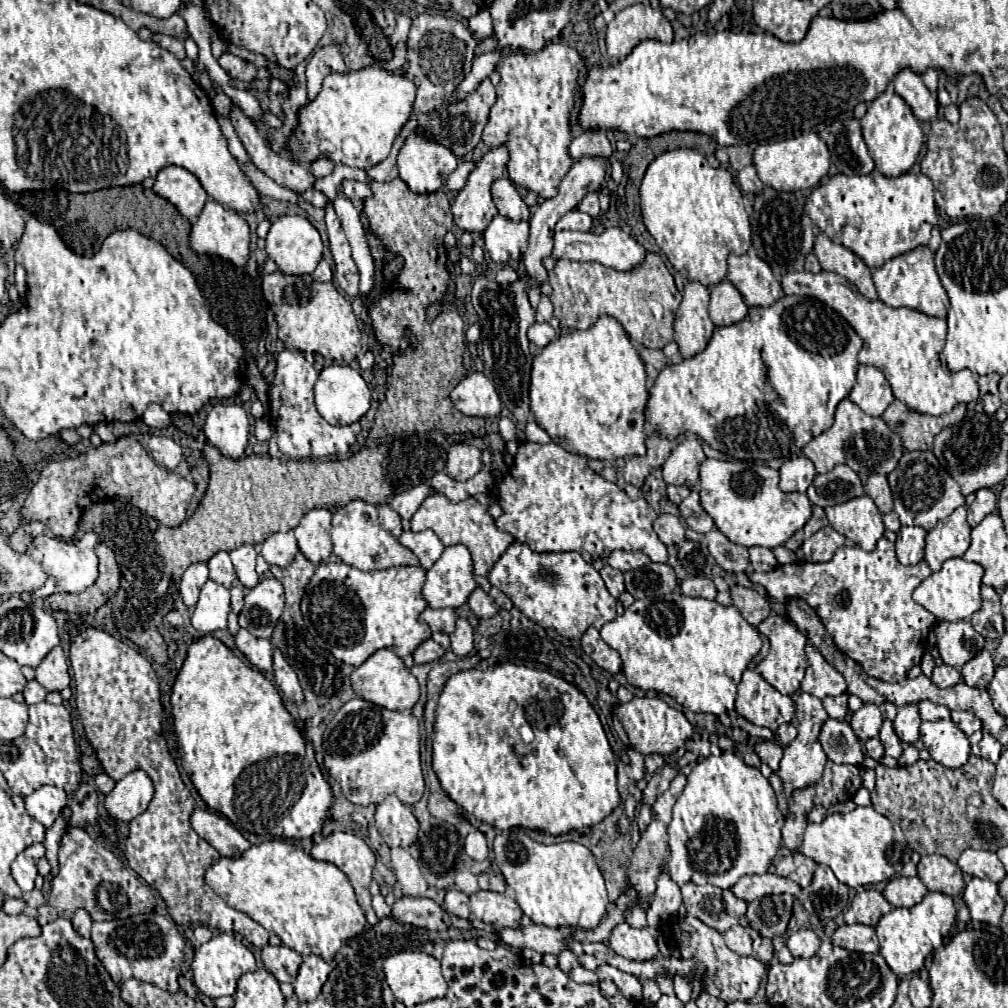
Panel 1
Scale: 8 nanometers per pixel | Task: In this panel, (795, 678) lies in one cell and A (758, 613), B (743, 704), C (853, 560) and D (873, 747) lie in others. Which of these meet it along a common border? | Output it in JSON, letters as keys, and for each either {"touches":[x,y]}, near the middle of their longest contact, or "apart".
{"A":{"touches":[764,618]},"B":{"touches":[771,684]},"C":{"touches":[779,613]},"D":"apart"}

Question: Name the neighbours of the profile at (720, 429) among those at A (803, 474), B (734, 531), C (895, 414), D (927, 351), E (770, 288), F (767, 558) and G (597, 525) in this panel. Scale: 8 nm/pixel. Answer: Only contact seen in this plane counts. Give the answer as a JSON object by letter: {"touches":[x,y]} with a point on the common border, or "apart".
{"A":{"touches":[794,456]},"B":{"touches":[741,460]},"C":"apart","D":{"touches":[835,312]},"E":{"touches":[767,306]},"F":"apart","G":"apart"}

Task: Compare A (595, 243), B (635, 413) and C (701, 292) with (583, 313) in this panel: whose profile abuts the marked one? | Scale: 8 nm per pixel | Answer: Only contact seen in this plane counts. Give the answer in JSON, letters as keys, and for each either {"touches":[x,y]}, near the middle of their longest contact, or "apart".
{"A":{"touches":[603,264]},"B":{"touches":[609,316]},"C":{"touches":[675,315]}}

